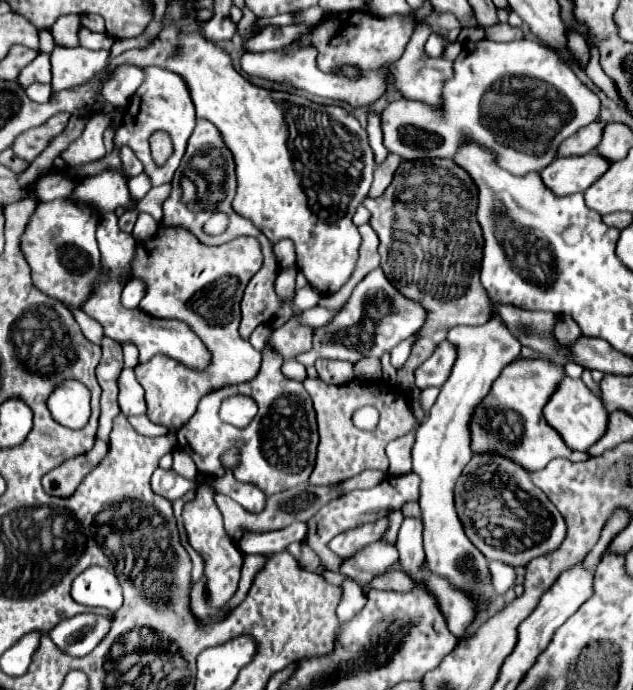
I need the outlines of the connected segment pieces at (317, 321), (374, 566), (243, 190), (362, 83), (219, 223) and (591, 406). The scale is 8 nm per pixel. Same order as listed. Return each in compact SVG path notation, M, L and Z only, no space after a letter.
M315 306L315 308L311 308L311 310L305 310L305 312L299 316L299 320L301 320L303 324L309 324L309 326L313 326L313 328L319 328L319 326L329 324L333 316L335 316L333 310Z
M373 542L357 550L355 556L345 558L339 572L351 576L359 584L369 584L375 576L385 574L399 560L399 552L393 544Z
M161 20L161 26L161 32L149 42L149 46L127 50L111 58L107 72L111 74L115 68L127 64L137 68L159 66L179 74L191 92L197 118L209 120L233 154L237 166L237 194L233 210L251 220L271 244L283 238L293 240L297 268L303 272L307 282L323 296L339 292L349 282L361 248L361 234L351 218L357 206L361 206L367 198L373 182L373 150L369 146L367 130L341 106L315 104L289 92L267 90L251 84L233 68L229 52L207 40L199 30L185 34L169 20Z
M313 46L307 48L289 48L287 52L275 50L275 52L245 52L241 58L241 68L247 74L269 78L275 82L289 84L293 88L301 88L309 94L317 94L321 98L333 98L333 100L347 100L351 106L371 106L375 100L379 100L385 92L385 78L389 70L385 72L375 72L375 76L363 76L357 80L349 80L345 76L335 76L335 74L325 74L316 65L318 51Z
M217 214L205 224L207 234L221 234L225 228L227 228L227 216L225 214Z
M565 378L557 392L549 398L545 410L543 410L547 422L561 434L561 438L565 440L565 444L573 450L581 450L587 452L595 442L601 440L601 436L607 430L607 420L609 420L609 412L603 404L603 400L591 392L583 380L573 380L573 378Z

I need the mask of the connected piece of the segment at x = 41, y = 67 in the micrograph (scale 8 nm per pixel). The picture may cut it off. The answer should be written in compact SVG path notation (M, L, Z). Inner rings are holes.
M39 54L31 64L25 66L25 70L19 74L19 84L27 88L31 82L51 82L51 62L49 54Z

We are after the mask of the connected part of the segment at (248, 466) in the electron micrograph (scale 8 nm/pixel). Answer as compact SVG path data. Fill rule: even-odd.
M269 340L265 342L265 348L261 354L263 354L263 362L261 362L259 374L253 380L217 388L201 398L193 418L177 432L177 442L179 442L179 448L193 458L199 474L207 478L223 476L223 466L219 458L225 450L229 450L231 446L237 446L241 450L241 462L233 470L235 478L239 482L255 484L267 496L271 496L271 494L295 488L309 480L315 468L319 432L317 432L315 408L303 384L285 378L281 372L283 356L271 346ZM237 392L253 392L253 400L259 404L259 412L247 428L229 426L221 422L217 416L221 400Z

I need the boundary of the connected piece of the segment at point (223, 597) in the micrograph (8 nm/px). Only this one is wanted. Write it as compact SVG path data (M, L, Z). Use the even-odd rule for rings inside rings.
M207 482L199 484L195 498L185 502L185 530L189 544L203 558L203 578L205 578L205 602L211 608L221 608L229 602L233 592L237 590L237 582L241 576L241 550L223 530L223 518L215 504L215 488Z

